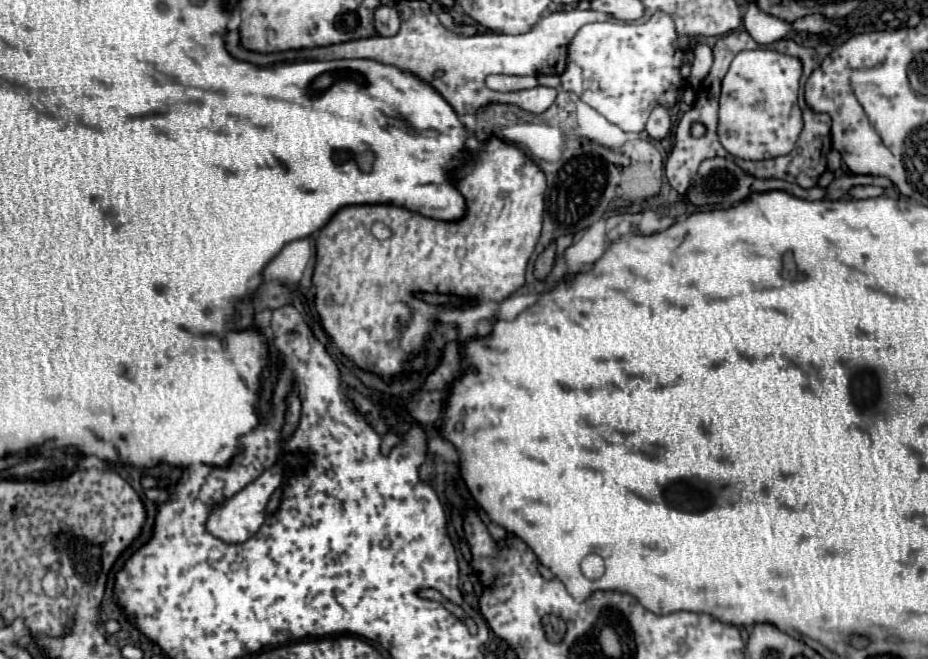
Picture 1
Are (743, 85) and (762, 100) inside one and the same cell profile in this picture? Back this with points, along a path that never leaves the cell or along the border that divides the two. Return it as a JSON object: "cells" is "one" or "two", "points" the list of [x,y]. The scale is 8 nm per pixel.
{"cells":"one","points":[[752,90]]}

